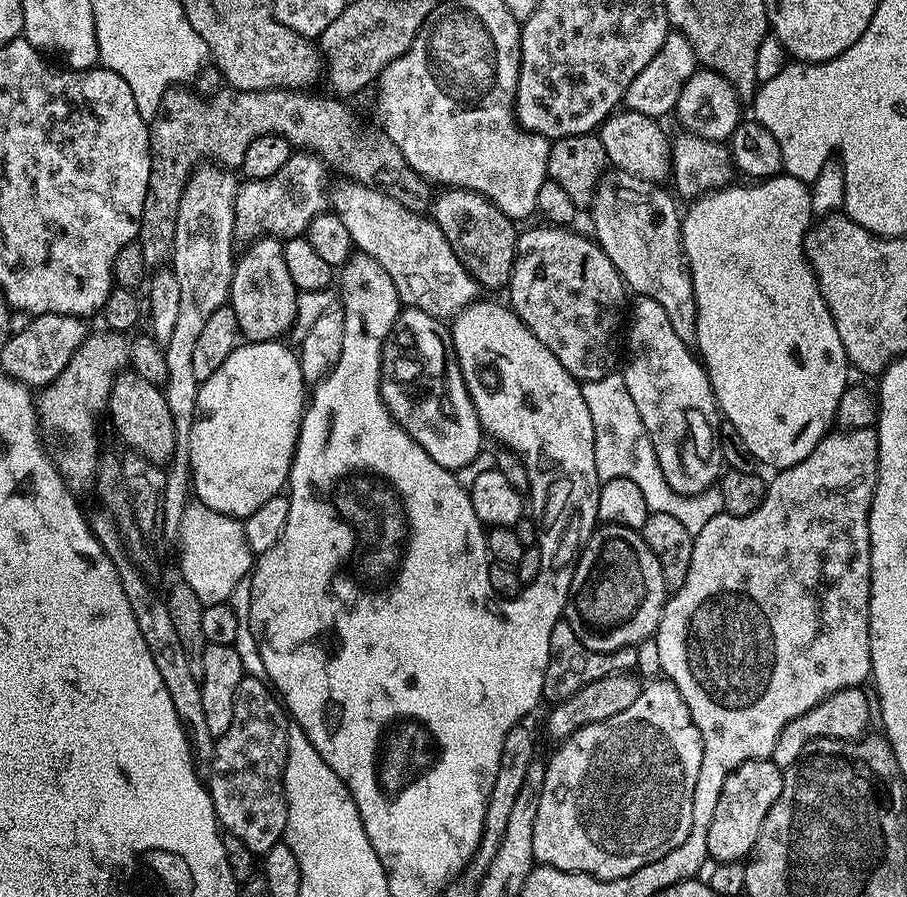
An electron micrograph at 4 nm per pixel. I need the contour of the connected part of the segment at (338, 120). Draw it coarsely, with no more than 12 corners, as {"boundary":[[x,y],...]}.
{"boundary":[[169,88],[150,121],[138,243],[169,263],[201,162],[239,169],[262,134],[427,213],[424,180],[340,98]]}

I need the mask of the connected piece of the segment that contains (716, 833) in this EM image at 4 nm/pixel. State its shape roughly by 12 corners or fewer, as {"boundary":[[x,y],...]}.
{"boundary":[[751,760],[726,778],[706,834],[709,861],[743,861],[784,773]]}

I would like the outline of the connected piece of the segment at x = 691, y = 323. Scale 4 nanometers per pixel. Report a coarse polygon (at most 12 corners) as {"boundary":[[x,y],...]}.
{"boundary":[[605,171],[594,239],[684,344],[696,303],[667,187]]}

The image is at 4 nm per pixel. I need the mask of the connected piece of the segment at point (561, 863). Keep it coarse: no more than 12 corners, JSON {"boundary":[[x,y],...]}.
{"boundary":[[667,678],[546,764],[536,864],[617,880],[690,834]]}

